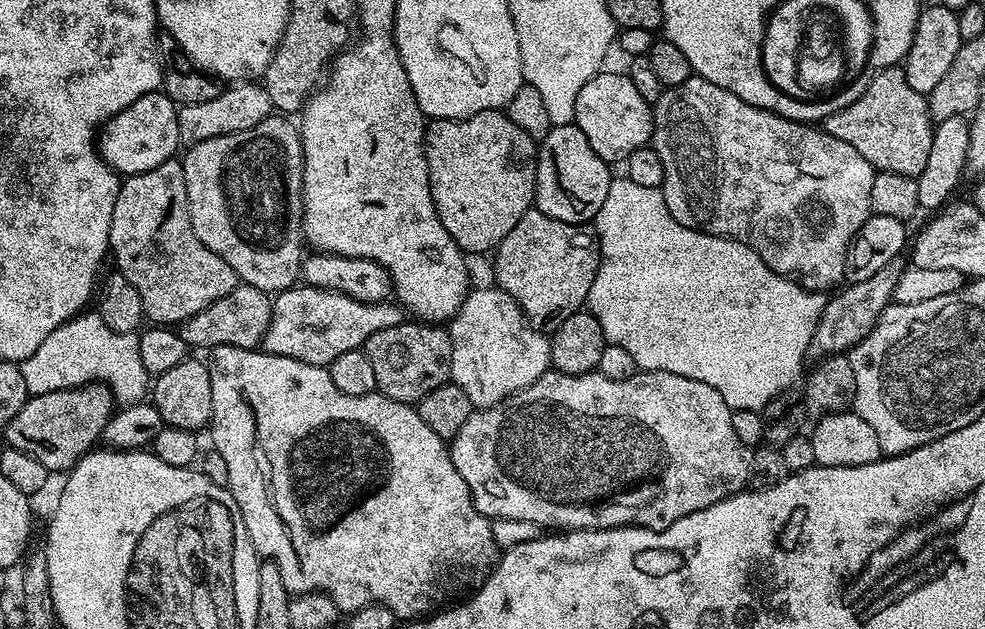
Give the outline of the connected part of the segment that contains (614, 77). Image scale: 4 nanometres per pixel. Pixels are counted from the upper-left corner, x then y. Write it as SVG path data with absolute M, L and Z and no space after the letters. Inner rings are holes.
M623 71L596 73L586 86L582 86L582 94L578 94L576 118L574 123L586 134L586 142L594 146L594 154L609 162L627 161L634 150L645 147L652 138L652 108L638 94L634 82Z

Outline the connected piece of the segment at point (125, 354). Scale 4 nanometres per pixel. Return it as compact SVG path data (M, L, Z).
M87 312L77 314L58 326L50 338L30 354L30 358L19 361L28 395L50 394L54 390L81 388L84 384L99 382L111 388L117 405L141 403L149 391L150 377L138 354L139 335L110 330L99 314Z

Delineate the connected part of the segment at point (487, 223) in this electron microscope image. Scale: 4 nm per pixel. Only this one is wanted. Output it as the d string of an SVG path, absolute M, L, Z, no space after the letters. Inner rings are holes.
M500 110L479 112L473 116L468 116L464 120L432 120L425 127L424 157L428 163L428 181L430 182L430 190L434 198L434 206L438 210L438 218L442 218L442 226L446 226L450 238L454 238L454 242L460 247L461 252L465 254L471 254L471 252L491 253L500 245L502 238L506 238L506 234L510 234L510 230L514 230L518 218L522 218L522 214L526 214L529 208L533 207L536 198L537 151L537 141L531 140L526 134L526 130L518 130L518 126L514 126L514 122L510 122L510 118Z

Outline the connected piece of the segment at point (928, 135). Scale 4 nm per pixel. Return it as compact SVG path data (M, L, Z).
M900 66L884 68L871 78L873 80L869 79L864 85L864 93L854 102L850 102L850 106L827 116L822 122L822 127L830 135L842 138L842 142L854 146L858 154L862 154L862 158L866 158L866 162L870 162L870 166L876 172L893 172L913 178L920 176L926 166L926 158L930 155L934 127L934 121L928 112L927 95L911 88L910 82L906 82L903 67Z

